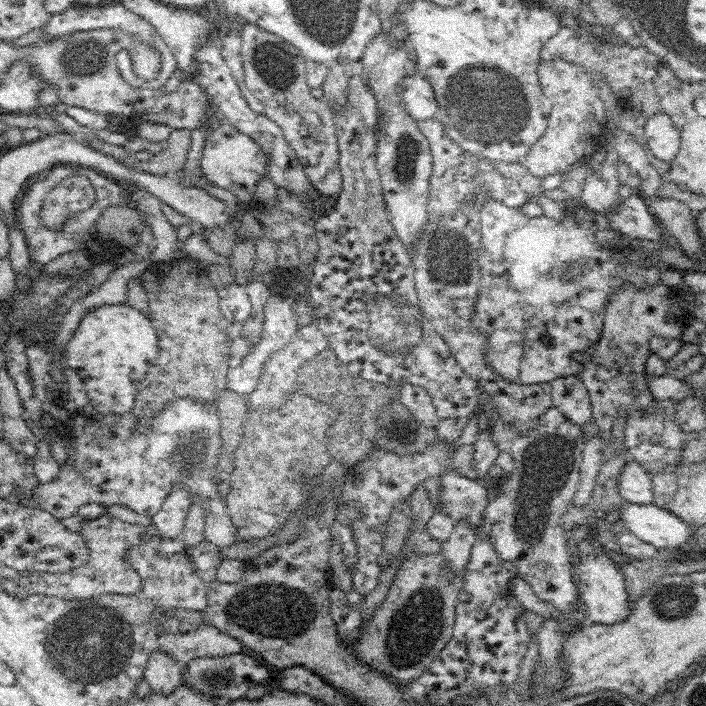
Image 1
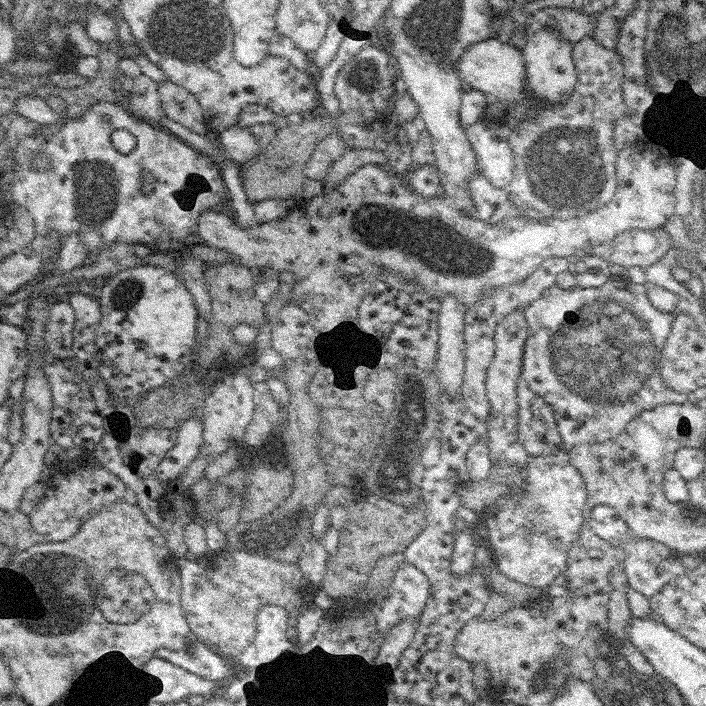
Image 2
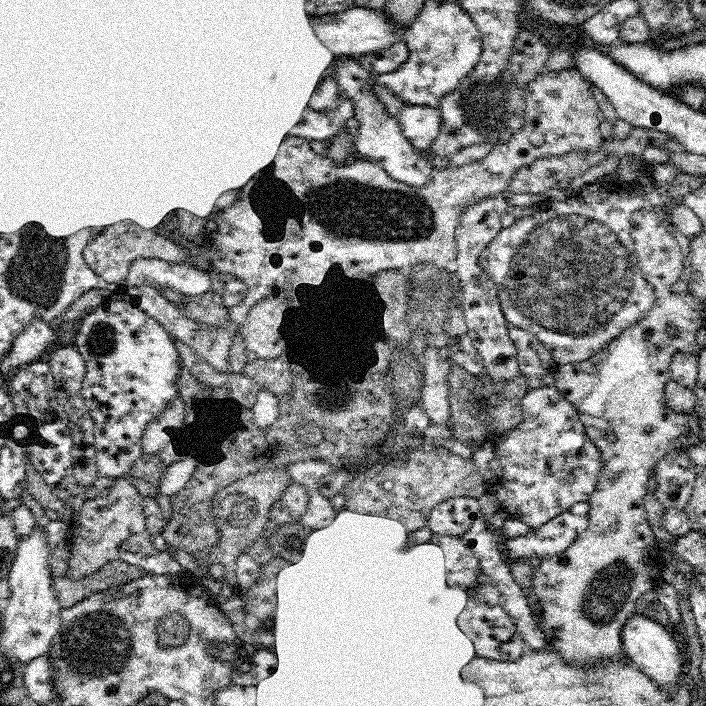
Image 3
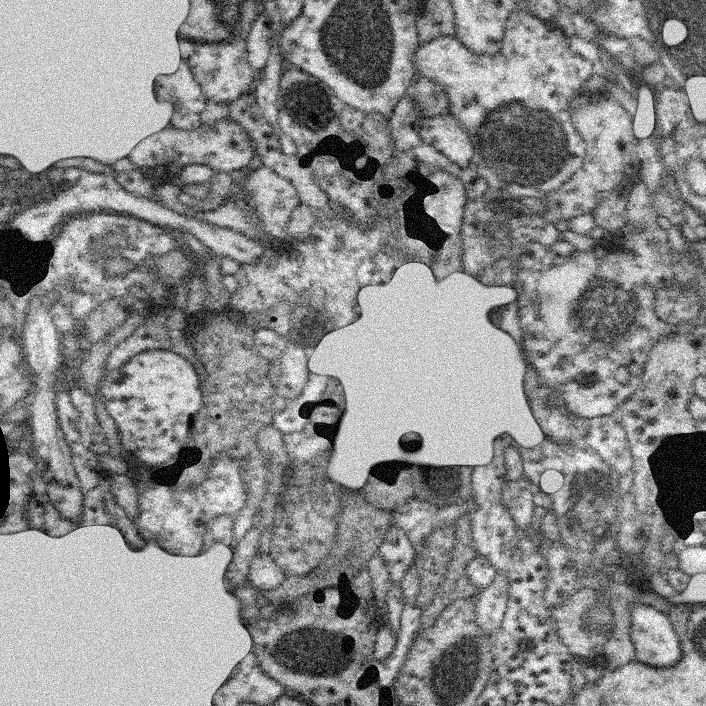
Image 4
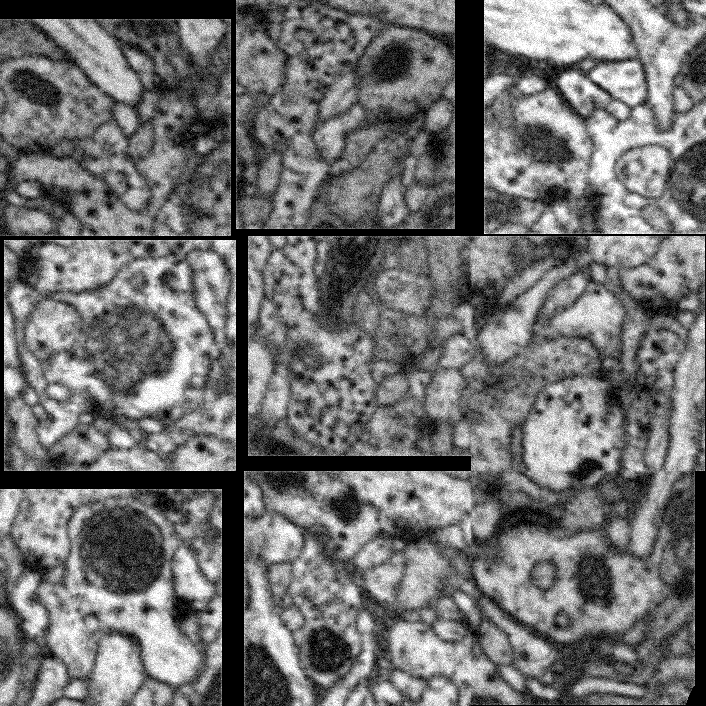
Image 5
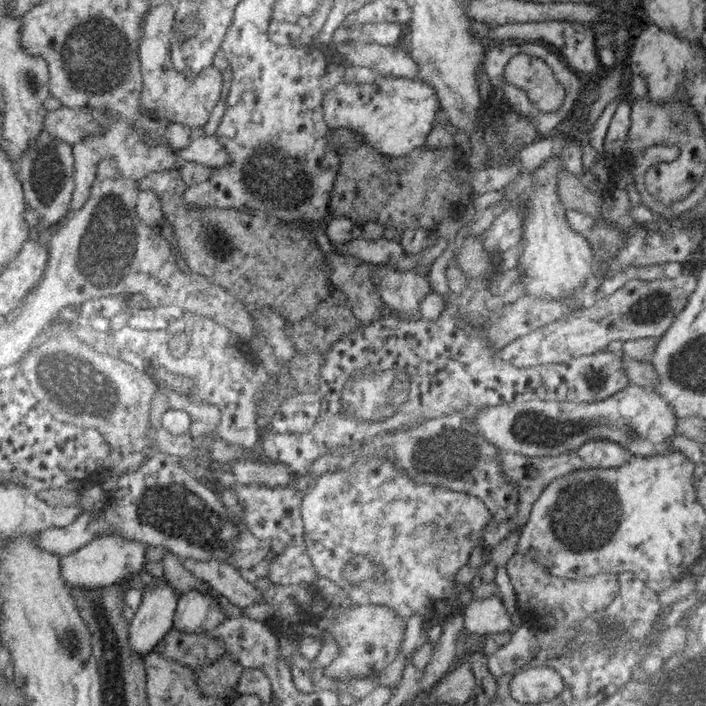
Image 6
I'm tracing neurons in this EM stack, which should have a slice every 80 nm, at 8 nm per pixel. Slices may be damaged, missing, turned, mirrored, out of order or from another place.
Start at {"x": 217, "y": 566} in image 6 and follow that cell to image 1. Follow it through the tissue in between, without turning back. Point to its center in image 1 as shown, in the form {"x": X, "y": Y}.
{"x": 594, "y": 451}

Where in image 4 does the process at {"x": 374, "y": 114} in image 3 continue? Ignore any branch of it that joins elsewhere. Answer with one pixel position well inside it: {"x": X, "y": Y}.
{"x": 357, "y": 31}

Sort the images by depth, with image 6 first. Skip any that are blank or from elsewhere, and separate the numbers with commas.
6, 1, 4, 5, 2, 3

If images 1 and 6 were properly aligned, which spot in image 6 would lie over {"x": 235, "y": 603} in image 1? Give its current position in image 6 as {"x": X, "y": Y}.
{"x": 119, "y": 206}

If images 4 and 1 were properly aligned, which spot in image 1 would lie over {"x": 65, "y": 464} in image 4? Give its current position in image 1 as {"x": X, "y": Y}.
{"x": 25, "y": 420}

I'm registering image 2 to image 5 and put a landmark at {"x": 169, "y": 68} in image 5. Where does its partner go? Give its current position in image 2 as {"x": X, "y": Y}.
{"x": 595, "y": 650}

